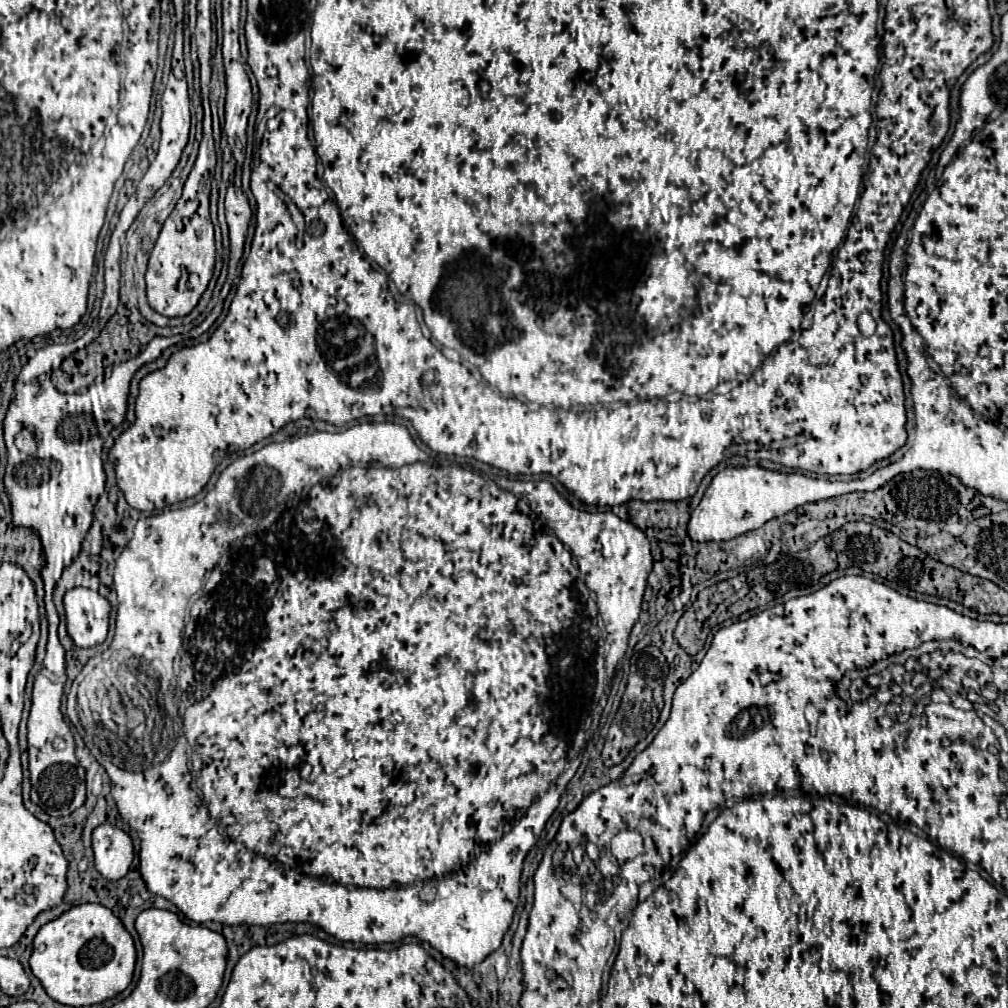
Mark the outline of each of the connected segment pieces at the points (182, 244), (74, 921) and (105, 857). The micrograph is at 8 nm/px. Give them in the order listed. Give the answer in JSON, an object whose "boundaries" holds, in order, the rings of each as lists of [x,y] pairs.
{"boundaries":[[[[192,175],[188,177],[188,181],[184,183],[184,189],[196,189],[196,193],[188,193],[198,198],[198,208],[196,213],[184,221],[184,229],[178,231],[174,217],[182,207],[182,203],[176,205],[170,217],[166,219],[160,237],[150,253],[150,261],[148,261],[148,271],[146,271],[146,293],[148,293],[148,303],[154,311],[158,311],[160,315],[166,317],[182,317],[188,315],[198,299],[202,297],[202,293],[206,291],[208,283],[212,279],[216,247],[214,238],[214,226],[210,219],[210,199],[208,193],[204,193],[204,189],[210,189],[210,181],[200,181],[194,179]]],[[[100,903],[76,905],[40,927],[30,957],[32,973],[40,979],[46,993],[54,1001],[70,1007],[114,999],[132,983],[134,965],[136,947],[132,935],[124,929],[122,921]]],[[[100,825],[92,833],[94,865],[102,877],[108,881],[122,879],[134,859],[132,839],[126,831],[114,825]]]]}

